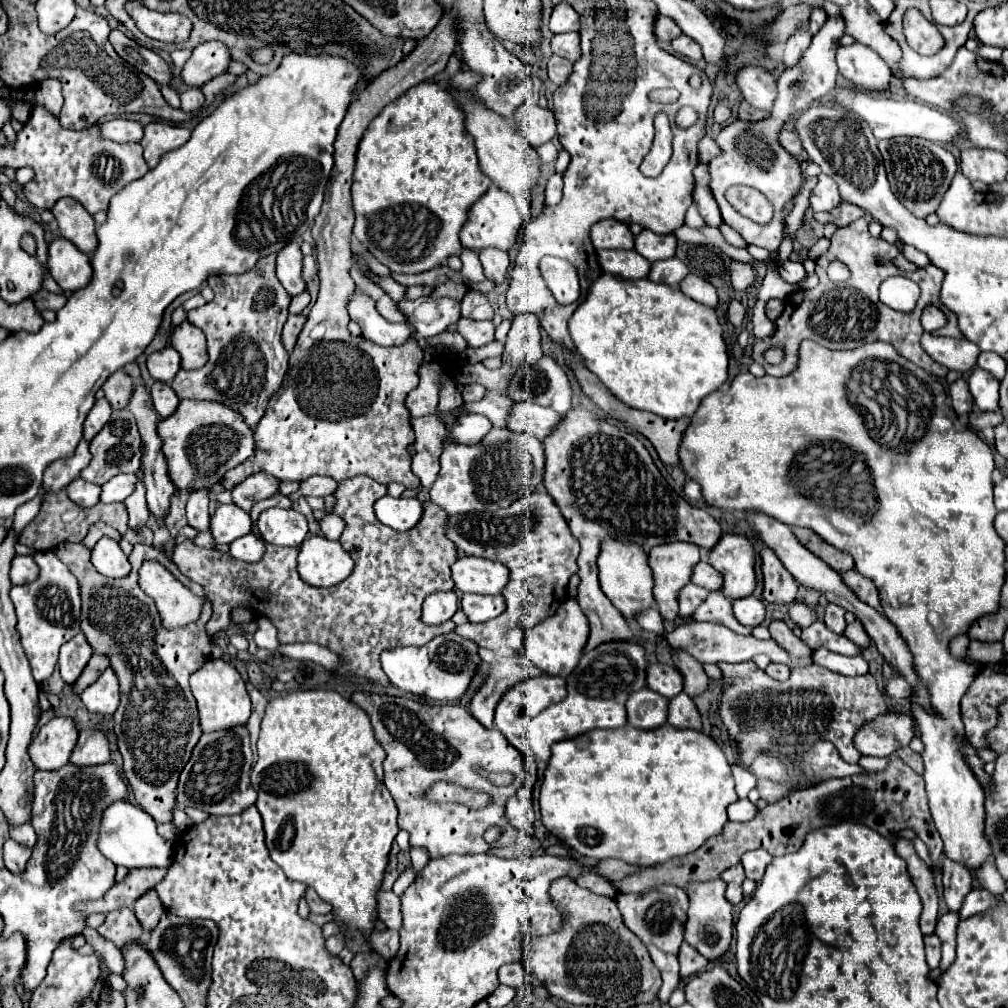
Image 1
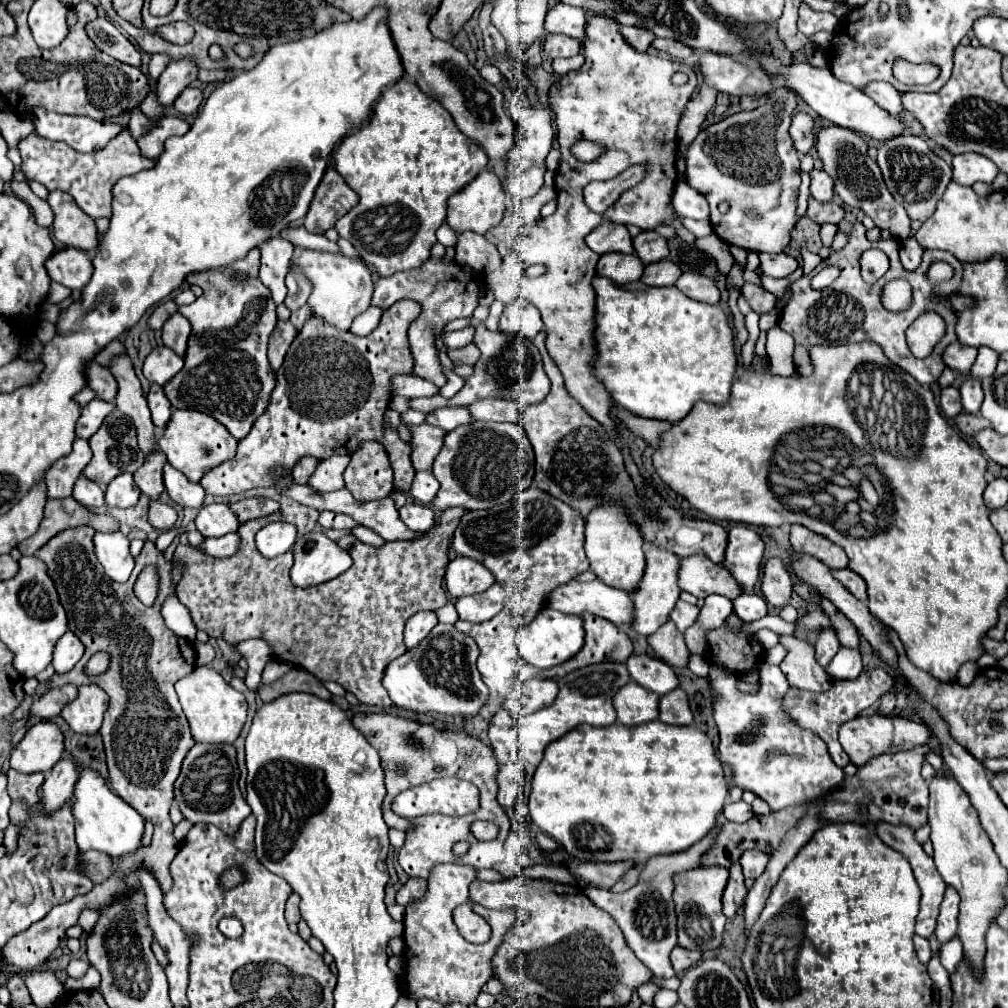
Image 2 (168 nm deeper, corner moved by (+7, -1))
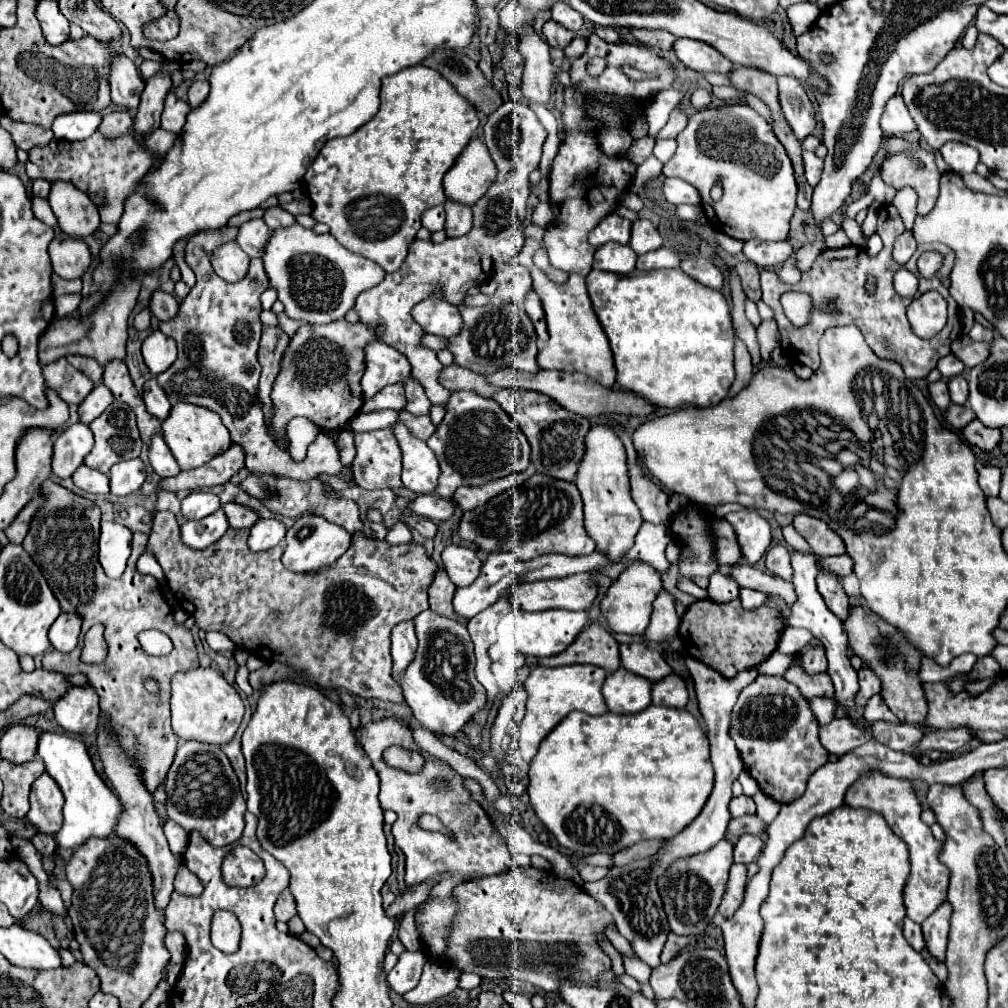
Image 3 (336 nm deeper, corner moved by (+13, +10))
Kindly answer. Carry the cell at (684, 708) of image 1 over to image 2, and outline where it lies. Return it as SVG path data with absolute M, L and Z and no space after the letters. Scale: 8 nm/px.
M675 688L673 692L661 696L659 720L663 724L671 724L671 726L689 726L689 724L693 724L693 714L689 710L687 694L681 688Z

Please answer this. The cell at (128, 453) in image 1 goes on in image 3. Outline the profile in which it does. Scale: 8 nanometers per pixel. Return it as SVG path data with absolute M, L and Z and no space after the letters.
M113 401L101 417L97 417L91 425L91 431L95 435L95 447L93 451L85 457L85 465L87 467L93 467L101 473L109 473L109 469L119 463L119 461L125 461L125 459L135 459L139 457L141 453L141 437L139 437L139 429L137 429L137 423L135 423L135 413L131 411L129 405L125 403L119 403L119 401Z

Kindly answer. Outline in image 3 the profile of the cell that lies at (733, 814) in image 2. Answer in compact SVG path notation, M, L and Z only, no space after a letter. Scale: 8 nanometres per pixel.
M747 795L733 797L729 803L729 811L733 817L743 817L743 815L753 815L755 813L755 801Z

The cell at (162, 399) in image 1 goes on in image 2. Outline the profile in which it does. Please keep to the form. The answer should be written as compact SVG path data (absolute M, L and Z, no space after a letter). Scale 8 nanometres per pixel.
M151 384L151 390L147 394L147 402L149 402L149 410L153 416L153 424L155 425L155 440L159 440L163 436L165 424L171 418L171 404L163 392L163 388L159 384Z

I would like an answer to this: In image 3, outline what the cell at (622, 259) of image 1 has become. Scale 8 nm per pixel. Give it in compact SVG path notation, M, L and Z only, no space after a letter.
M609 243L597 249L593 269L629 275L635 271L635 261L637 261L637 253L629 245Z

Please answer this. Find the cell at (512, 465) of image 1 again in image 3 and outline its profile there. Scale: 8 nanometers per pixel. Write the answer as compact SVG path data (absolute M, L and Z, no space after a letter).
M453 391L445 409L441 425L427 439L429 449L433 449L441 465L441 477L435 489L439 497L451 499L457 487L481 485L529 467L531 447L523 431L493 399L485 399L475 391Z

